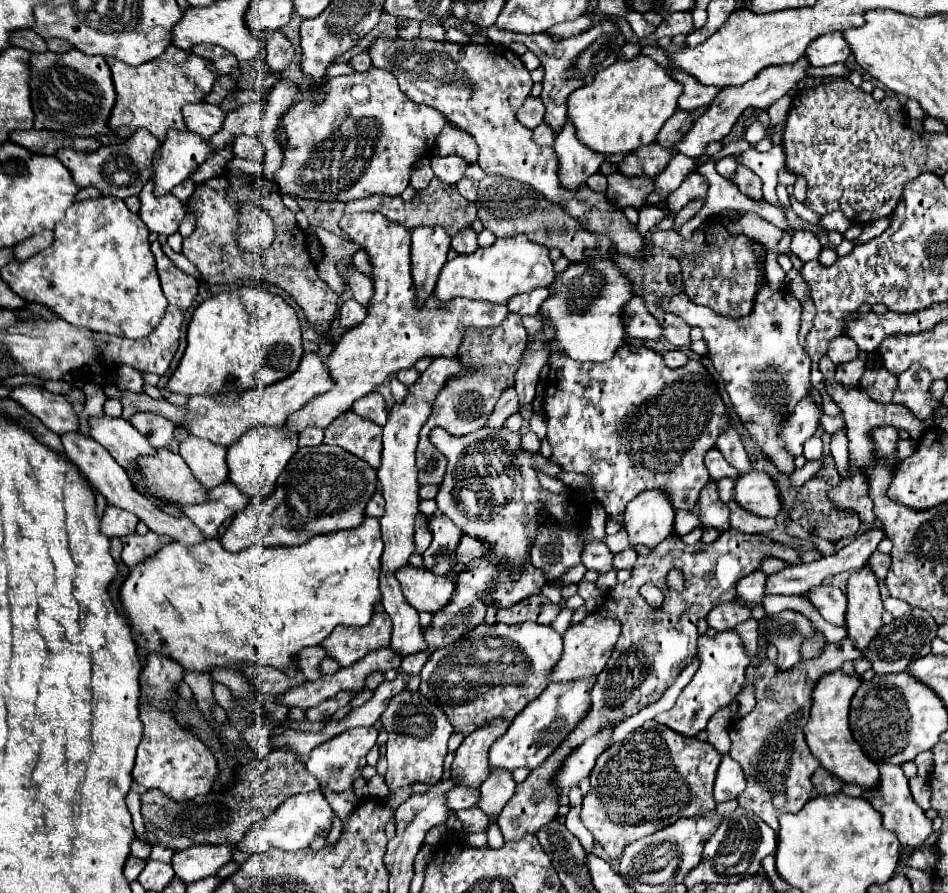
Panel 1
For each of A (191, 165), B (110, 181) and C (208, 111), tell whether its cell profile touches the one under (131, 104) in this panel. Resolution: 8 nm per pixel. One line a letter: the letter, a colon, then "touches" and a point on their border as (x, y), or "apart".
A: touches (172, 128)
B: touches (147, 130)
C: touches (182, 112)

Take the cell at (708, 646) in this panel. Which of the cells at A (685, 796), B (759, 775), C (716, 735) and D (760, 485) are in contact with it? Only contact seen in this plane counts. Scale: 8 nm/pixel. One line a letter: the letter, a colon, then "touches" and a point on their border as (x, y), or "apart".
A: touches (673, 729)
B: touches (745, 654)
C: touches (715, 712)
D: apart

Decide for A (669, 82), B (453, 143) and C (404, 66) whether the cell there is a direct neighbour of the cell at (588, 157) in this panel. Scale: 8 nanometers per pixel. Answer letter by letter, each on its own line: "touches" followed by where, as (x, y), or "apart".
A: touches (583, 141)
B: apart
C: touches (559, 172)

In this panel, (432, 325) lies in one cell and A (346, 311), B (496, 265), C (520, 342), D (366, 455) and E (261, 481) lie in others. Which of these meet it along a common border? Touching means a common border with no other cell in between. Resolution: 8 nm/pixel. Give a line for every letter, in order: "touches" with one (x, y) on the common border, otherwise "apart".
A: touches (361, 321)
B: touches (468, 298)
C: touches (479, 330)
D: touches (335, 418)
E: touches (290, 431)

